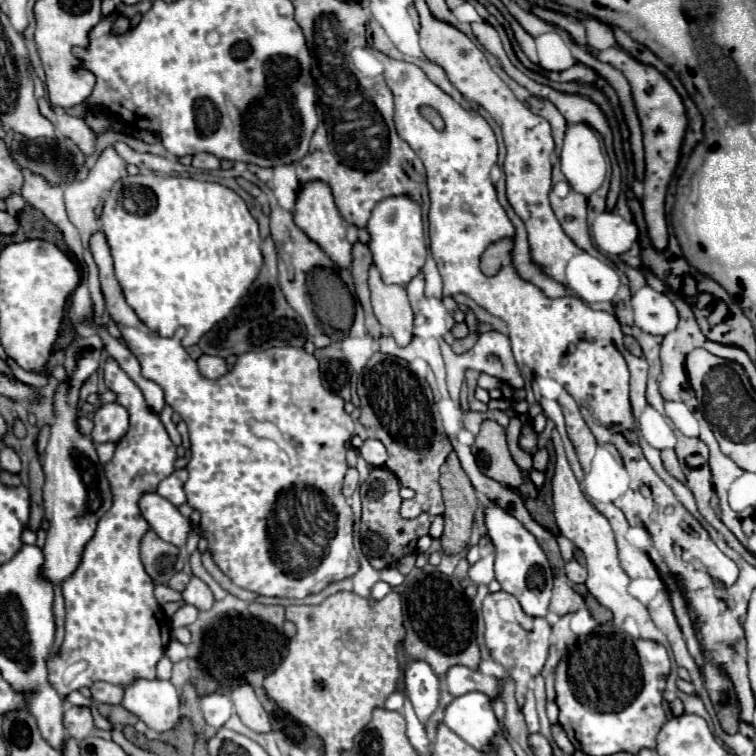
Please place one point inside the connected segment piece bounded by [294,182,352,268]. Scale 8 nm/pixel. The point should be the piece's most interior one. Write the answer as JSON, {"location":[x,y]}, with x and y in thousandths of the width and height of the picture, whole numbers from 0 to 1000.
{"location":[418,284]}

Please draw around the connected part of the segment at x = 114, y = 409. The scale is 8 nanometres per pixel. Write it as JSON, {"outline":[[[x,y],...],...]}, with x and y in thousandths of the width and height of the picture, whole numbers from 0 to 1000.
{"outline":[[[153,532],[138,534],[127,542],[122,569],[122,582],[127,587],[156,585],[167,569],[169,569],[169,545],[159,534]]]}

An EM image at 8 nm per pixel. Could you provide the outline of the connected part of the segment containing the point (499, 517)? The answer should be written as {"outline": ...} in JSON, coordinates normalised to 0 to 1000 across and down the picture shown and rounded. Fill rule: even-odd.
{"outline":[[[646,667],[643,672],[643,696],[651,712],[651,720],[656,722],[653,754],[656,754],[656,767],[664,772],[664,780],[672,786],[680,786],[698,815],[722,815],[728,783],[730,783],[730,754],[728,754],[720,728],[714,725],[709,712],[680,683],[667,677],[656,667]],[[706,757],[714,757],[717,775],[704,772]]]}

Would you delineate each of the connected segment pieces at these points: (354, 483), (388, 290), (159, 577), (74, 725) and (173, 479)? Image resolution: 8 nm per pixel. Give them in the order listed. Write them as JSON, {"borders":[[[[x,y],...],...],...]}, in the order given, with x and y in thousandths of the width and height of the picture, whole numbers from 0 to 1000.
{"borders":[[[[460,619],[452,651],[455,651],[455,656],[466,656],[471,646],[474,646],[474,622],[471,619]]],[[[495,352],[489,354],[487,376],[492,386],[492,407],[503,431],[524,450],[526,458],[540,458],[548,444],[548,415],[537,392],[537,381],[526,376],[508,376],[503,360]]],[[[196,701],[188,712],[188,746],[206,772],[222,772],[222,767],[241,754],[243,730],[225,717],[217,717],[204,701]]],[[[95,934],[90,942],[85,942],[85,966],[98,979],[111,979],[124,966],[124,952],[116,937]]],[[[233,622],[230,627],[225,627],[222,632],[217,632],[212,640],[209,640],[209,653],[220,661],[225,661],[230,669],[238,669],[246,664],[246,656],[243,656],[243,640],[249,635],[249,627],[246,622]]]]}

